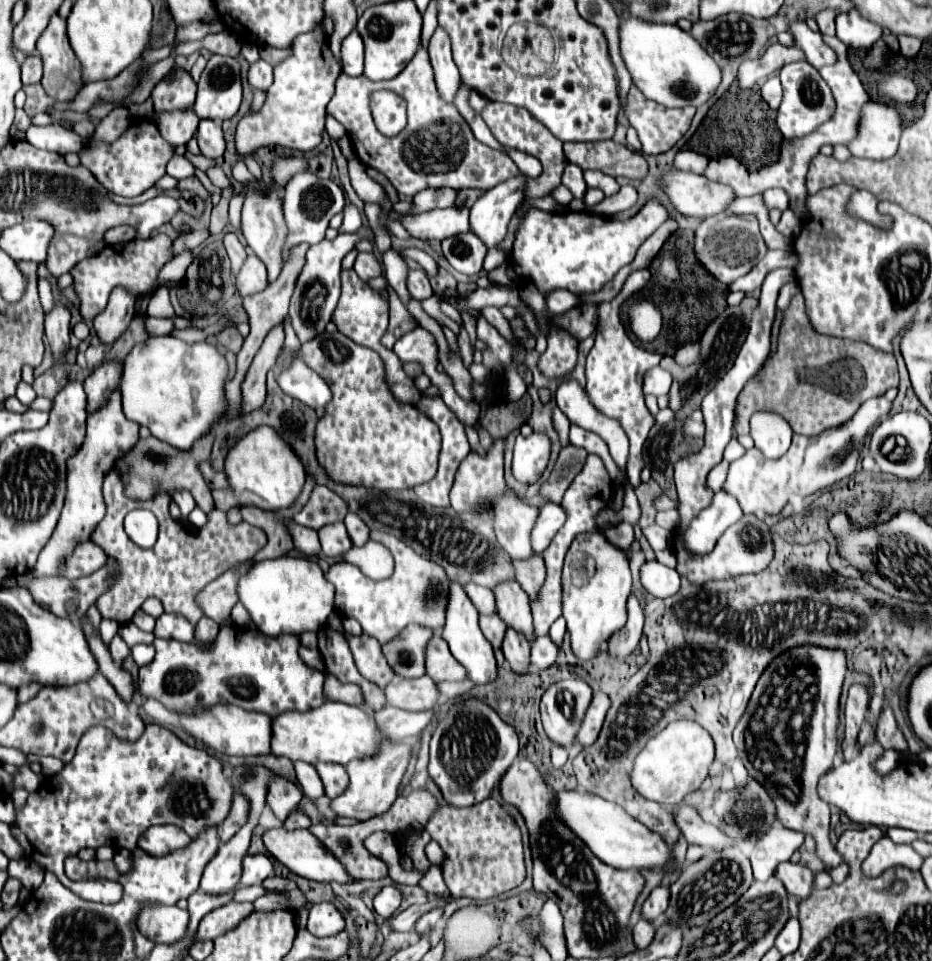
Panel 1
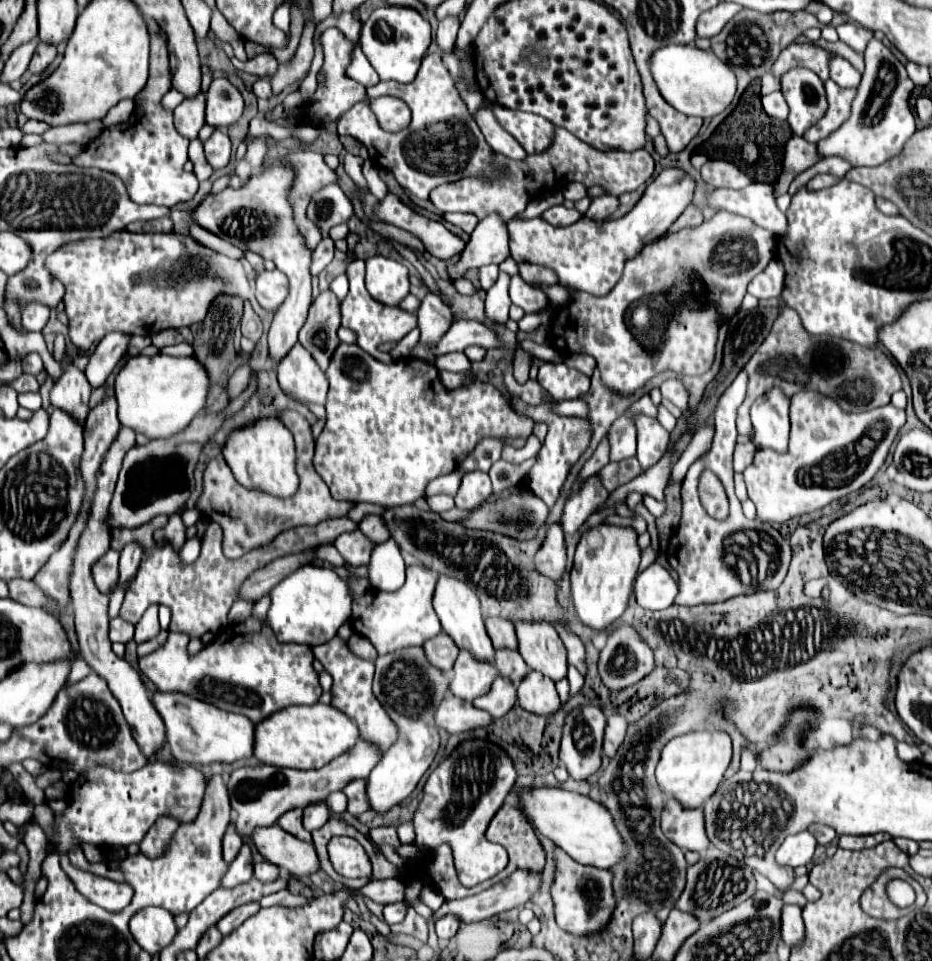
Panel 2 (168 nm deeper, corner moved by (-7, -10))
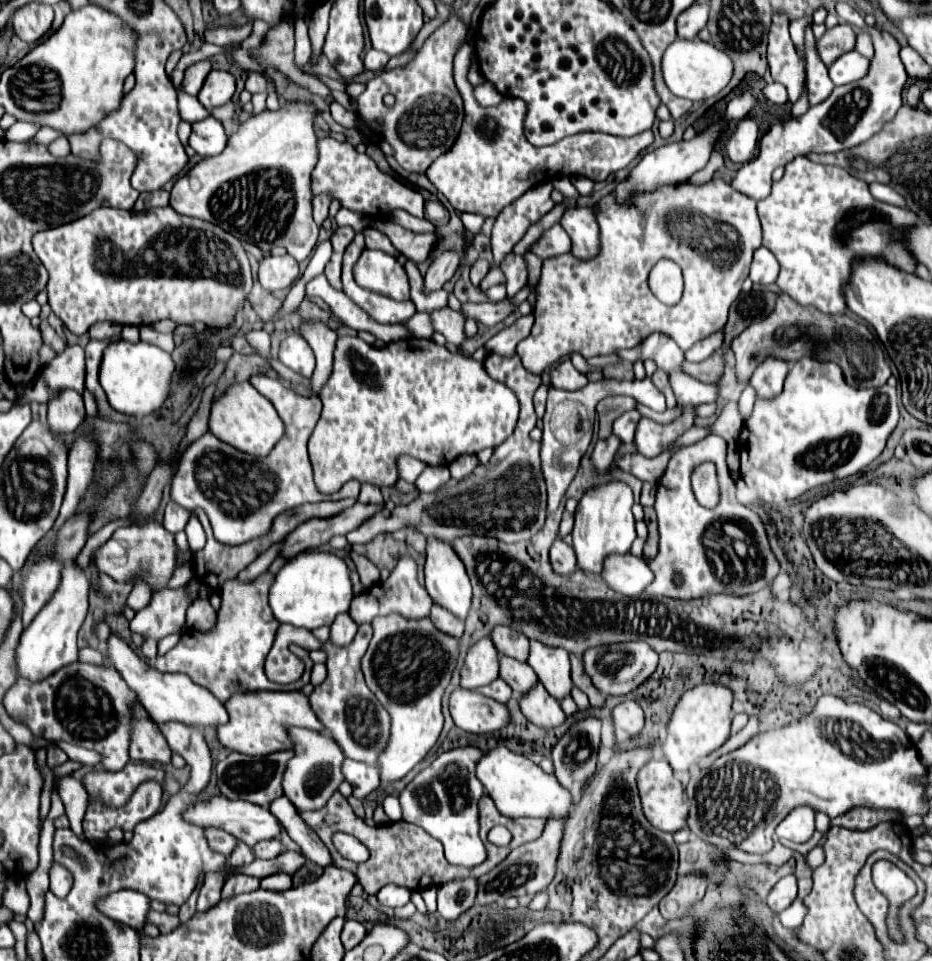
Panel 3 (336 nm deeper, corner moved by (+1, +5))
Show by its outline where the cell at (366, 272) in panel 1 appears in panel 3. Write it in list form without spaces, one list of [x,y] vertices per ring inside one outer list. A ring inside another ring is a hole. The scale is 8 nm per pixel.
[[[363,250],[353,266],[357,284],[369,292],[389,296],[393,300],[409,300],[409,278],[405,268],[381,250]]]

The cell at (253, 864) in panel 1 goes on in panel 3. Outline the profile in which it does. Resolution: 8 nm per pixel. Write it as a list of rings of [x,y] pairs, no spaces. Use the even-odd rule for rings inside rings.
[[[261,840],[259,844],[253,846],[253,852],[255,852],[255,858],[271,860],[283,852],[283,844],[281,844],[281,840]]]

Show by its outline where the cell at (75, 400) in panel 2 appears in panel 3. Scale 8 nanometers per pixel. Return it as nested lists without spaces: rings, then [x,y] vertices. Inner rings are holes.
[[[67,390],[49,400],[49,428],[63,436],[75,432],[85,420],[85,408],[81,394]]]

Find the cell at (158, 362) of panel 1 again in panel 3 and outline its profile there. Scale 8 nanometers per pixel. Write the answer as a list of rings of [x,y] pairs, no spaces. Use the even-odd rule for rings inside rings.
[[[117,340],[111,342],[103,352],[99,382],[113,410],[141,418],[155,412],[165,402],[171,388],[173,370],[175,370],[175,362],[171,354],[163,352],[161,348],[147,342],[131,344],[127,340]]]

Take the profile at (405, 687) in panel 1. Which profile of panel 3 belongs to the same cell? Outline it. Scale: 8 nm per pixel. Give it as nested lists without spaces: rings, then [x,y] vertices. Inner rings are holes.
[[[457,688],[449,698],[449,710],[455,724],[471,734],[487,734],[511,724],[507,706],[479,694],[477,690]]]

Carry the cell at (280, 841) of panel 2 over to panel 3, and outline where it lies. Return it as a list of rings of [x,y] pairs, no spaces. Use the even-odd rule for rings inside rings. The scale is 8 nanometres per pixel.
[[[223,794],[213,796],[207,802],[191,804],[191,808],[187,808],[187,812],[185,812],[185,820],[191,824],[199,824],[201,828],[209,828],[209,826],[221,828],[221,830],[229,832],[231,836],[235,836],[237,840],[245,842],[247,846],[255,846],[263,838],[279,838],[279,832],[281,832],[277,818],[267,808],[255,806],[245,800],[229,800]]]

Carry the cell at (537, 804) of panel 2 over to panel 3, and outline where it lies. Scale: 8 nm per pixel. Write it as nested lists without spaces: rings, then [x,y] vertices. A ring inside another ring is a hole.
[[[509,748],[487,750],[477,764],[477,778],[483,782],[485,792],[491,796],[499,812],[507,818],[533,816],[533,818],[563,818],[571,806],[571,794],[557,782],[555,774],[543,772],[529,758],[511,752]]]

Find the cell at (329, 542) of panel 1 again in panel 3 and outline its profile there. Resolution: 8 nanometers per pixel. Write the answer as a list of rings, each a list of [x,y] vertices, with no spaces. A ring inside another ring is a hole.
[[[487,354],[483,366],[491,378],[509,386],[521,402],[521,416],[515,426],[515,432],[501,446],[495,448],[487,464],[479,464],[475,472],[471,472],[471,476],[467,476],[465,480],[451,478],[435,494],[419,494],[407,506],[405,504],[395,506],[393,512],[379,510],[373,518],[369,518],[359,528],[347,534],[351,546],[367,544],[377,534],[395,532],[407,526],[417,528],[425,536],[435,536],[449,542],[459,536],[491,536],[503,540],[505,544],[529,540],[543,528],[547,516],[547,490],[539,462],[541,442],[531,440],[529,436],[529,432],[537,424],[537,416],[533,410],[533,394],[541,386],[541,376],[525,370],[517,354],[513,356]]]

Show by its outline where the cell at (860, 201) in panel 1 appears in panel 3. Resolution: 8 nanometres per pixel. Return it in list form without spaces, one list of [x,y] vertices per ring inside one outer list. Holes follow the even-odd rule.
[[[873,182],[873,184],[869,184],[869,190],[871,190],[873,198],[877,198],[877,200],[881,200],[881,202],[887,202],[887,204],[895,204],[895,206],[903,206],[903,208],[905,208],[903,196],[899,196],[891,186]]]

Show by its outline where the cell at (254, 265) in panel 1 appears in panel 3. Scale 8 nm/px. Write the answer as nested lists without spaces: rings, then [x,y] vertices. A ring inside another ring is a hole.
[[[267,256],[259,266],[259,282],[265,290],[289,288],[299,276],[299,266],[293,256]]]

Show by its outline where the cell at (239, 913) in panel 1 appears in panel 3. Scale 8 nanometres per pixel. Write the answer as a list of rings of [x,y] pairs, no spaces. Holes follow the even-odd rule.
[[[235,874],[235,876],[227,878],[221,896],[223,898],[231,898],[231,896],[237,896],[237,894],[243,894],[243,892],[251,892],[251,890],[257,890],[257,888],[259,888],[259,878],[257,876]]]

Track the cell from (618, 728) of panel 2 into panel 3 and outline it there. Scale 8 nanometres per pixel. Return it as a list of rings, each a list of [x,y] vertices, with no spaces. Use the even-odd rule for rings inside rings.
[[[625,700],[613,708],[613,722],[615,722],[615,734],[617,744],[625,746],[633,736],[637,736],[643,730],[645,714],[635,700]]]

